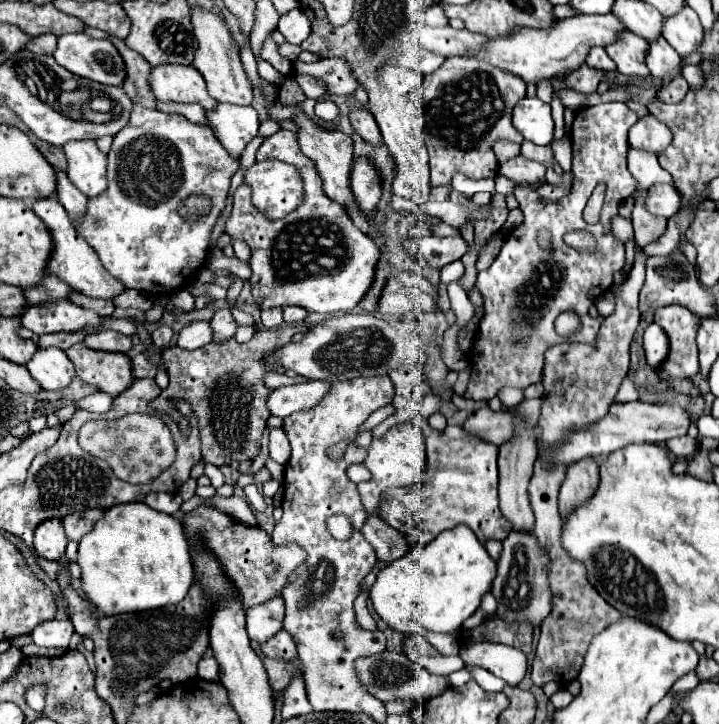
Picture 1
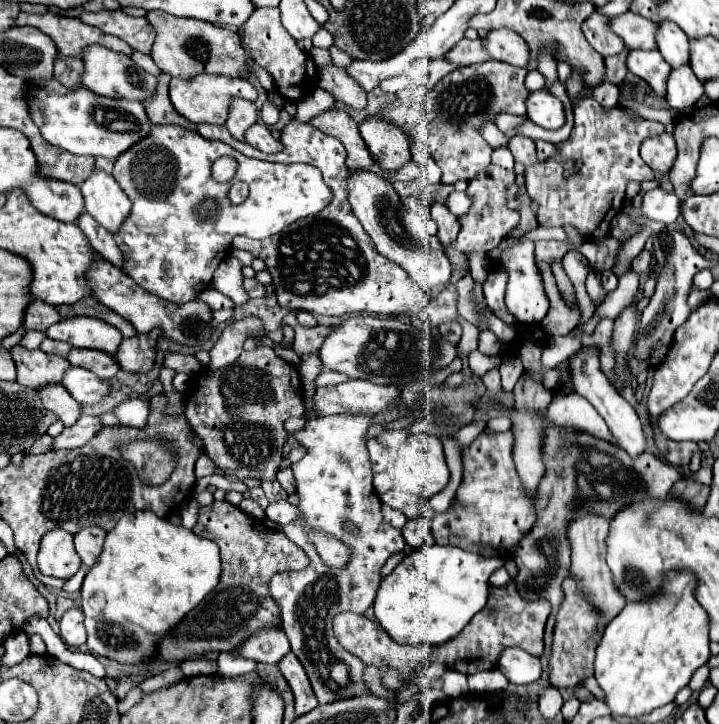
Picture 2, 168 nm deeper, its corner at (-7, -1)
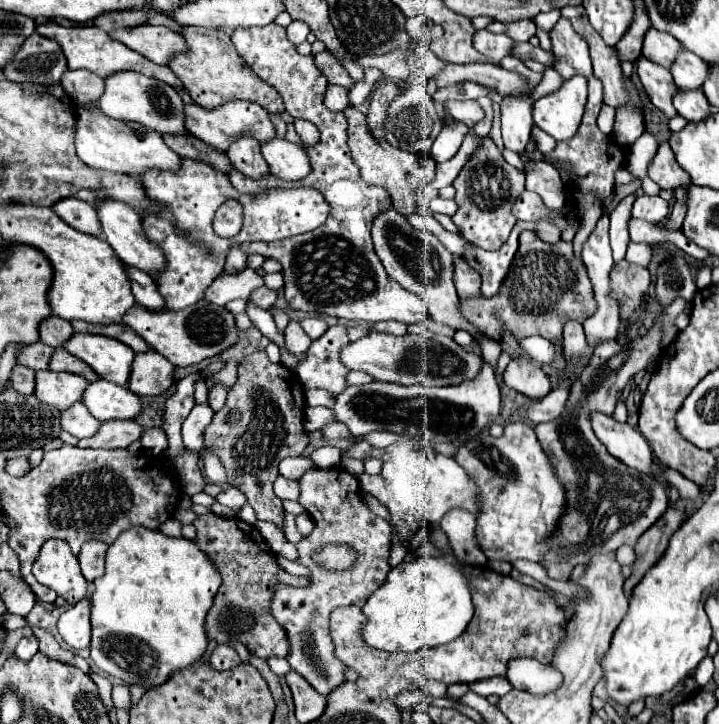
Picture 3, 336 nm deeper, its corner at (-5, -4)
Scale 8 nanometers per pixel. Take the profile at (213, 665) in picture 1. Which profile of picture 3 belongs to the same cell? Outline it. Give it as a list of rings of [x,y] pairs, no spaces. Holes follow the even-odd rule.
[[[269,658],[267,662],[269,662],[271,670],[273,670],[277,676],[285,676],[287,672],[291,672],[291,666],[289,666],[289,662],[287,662],[285,658]]]

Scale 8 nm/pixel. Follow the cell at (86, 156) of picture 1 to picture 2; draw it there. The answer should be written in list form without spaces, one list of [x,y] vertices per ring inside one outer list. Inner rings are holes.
[[[93,167],[91,175],[83,181],[83,185],[79,185],[79,189],[85,199],[85,211],[107,231],[115,233],[129,215],[131,201],[123,195],[123,189],[117,185],[113,175]]]

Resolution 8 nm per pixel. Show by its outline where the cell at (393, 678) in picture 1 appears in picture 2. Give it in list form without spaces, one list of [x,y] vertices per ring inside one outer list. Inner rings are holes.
[[[447,669],[441,677],[441,689],[447,697],[463,697],[467,695],[467,675]]]

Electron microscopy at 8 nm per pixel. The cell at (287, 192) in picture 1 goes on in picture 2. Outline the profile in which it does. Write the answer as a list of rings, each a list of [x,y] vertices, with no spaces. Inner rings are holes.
[[[151,125],[151,135],[147,135],[147,139],[141,139],[139,143],[135,143],[135,147],[129,147],[127,151],[123,151],[123,155],[119,155],[113,167],[113,177],[119,179],[121,189],[133,203],[131,215],[127,215],[123,227],[119,227],[119,231],[113,235],[115,243],[119,243],[119,249],[123,251],[123,259],[127,259],[127,263],[123,263],[121,269],[125,271],[125,275],[135,279],[135,283],[139,283],[145,291],[173,303],[193,301],[197,293],[211,283],[213,271],[229,253],[235,235],[247,235],[251,239],[271,237],[287,225],[291,225],[293,221],[319,213],[331,201],[331,189],[323,183],[319,169],[307,163],[287,165],[251,159],[225,145],[223,141],[205,139],[197,131],[187,131],[175,125]],[[223,155],[235,157],[239,163],[233,181],[243,181],[249,185],[249,197],[241,205],[233,205],[229,201],[229,189],[233,181],[215,183],[211,179],[211,163]],[[207,197],[219,201],[219,215],[211,221],[195,219],[195,205]]]

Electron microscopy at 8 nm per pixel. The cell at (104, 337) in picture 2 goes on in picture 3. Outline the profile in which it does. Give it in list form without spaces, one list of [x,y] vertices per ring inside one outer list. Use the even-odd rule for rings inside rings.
[[[75,334],[65,342],[65,350],[87,362],[87,366],[93,368],[99,378],[127,386],[135,354],[123,342],[107,336]]]

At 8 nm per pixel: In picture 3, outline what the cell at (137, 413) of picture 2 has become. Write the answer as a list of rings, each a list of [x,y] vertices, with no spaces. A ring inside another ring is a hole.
[[[145,428],[145,434],[141,438],[141,444],[151,454],[159,456],[159,454],[163,454],[167,450],[167,434],[161,428]]]

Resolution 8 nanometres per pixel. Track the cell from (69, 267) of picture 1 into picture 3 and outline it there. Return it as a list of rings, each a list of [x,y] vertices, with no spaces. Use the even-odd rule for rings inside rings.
[[[205,300],[197,302],[195,306],[187,306],[185,310],[179,312],[173,310],[151,312],[141,306],[135,306],[125,314],[123,322],[131,326],[149,346],[153,346],[153,350],[163,354],[177,368],[187,368],[191,364],[199,364],[205,358],[213,358],[227,350],[229,346],[233,346],[239,338],[235,316],[227,308],[211,302],[207,302],[205,306]]]

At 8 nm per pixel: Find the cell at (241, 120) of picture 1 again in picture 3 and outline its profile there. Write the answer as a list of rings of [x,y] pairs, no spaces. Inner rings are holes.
[[[275,138],[267,144],[263,144],[261,152],[271,168],[271,174],[275,174],[277,178],[281,178],[285,182],[303,180],[311,170],[305,148],[297,146],[293,142],[287,142],[283,138]]]

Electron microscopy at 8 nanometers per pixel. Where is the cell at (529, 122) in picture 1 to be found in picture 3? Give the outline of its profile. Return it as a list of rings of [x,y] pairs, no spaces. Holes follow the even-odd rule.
[[[573,76],[557,92],[539,98],[533,106],[535,124],[557,142],[575,136],[587,102],[587,78]]]

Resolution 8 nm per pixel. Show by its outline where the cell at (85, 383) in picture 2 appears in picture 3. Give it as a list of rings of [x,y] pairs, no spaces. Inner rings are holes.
[[[107,380],[91,382],[83,394],[83,404],[101,422],[135,420],[143,410],[141,398],[137,394],[133,394],[125,386],[117,386]]]

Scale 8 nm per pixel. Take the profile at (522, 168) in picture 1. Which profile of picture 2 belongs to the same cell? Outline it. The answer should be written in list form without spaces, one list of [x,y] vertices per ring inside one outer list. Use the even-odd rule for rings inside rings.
[[[521,135],[511,137],[511,139],[509,139],[509,149],[511,149],[513,157],[515,157],[515,163],[521,163],[521,165],[525,165],[525,167],[539,163],[535,143],[533,143],[533,139],[529,139],[529,137],[521,137]]]

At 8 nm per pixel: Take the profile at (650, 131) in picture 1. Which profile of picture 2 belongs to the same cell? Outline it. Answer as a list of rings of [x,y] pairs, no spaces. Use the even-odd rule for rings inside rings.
[[[661,133],[655,137],[649,137],[641,143],[641,157],[651,169],[659,169],[667,173],[675,161],[677,149],[675,149],[675,139],[671,133]]]

